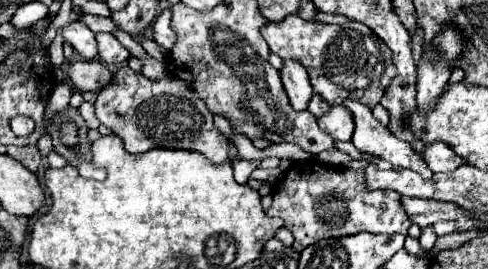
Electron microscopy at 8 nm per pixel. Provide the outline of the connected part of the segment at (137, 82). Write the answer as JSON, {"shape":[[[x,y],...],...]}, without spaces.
{"shape":[[[122,66],[116,72],[114,84],[104,88],[94,104],[96,118],[122,138],[124,148],[130,154],[148,152],[152,148],[170,148],[200,152],[212,164],[230,160],[228,140],[214,126],[212,112],[208,112],[204,100],[200,100],[192,88],[174,76],[152,82],[140,72],[132,72],[128,66]]]}

